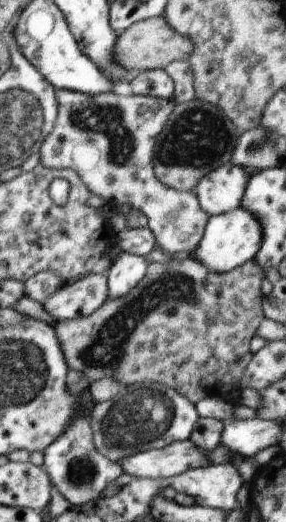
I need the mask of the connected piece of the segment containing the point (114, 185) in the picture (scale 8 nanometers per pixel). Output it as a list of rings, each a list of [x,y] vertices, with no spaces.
[[[55,89],[57,98],[57,120],[55,126],[40,146],[40,164],[51,169],[75,170],[82,178],[85,186],[95,196],[101,196],[106,207],[121,207],[129,204],[145,214],[147,226],[153,232],[157,244],[169,256],[190,256],[197,248],[210,217],[201,205],[194,191],[178,191],[167,188],[155,176],[154,146],[158,136],[163,132],[167,120],[176,103],[151,95],[118,95],[111,92],[101,94],[83,94],[67,89]]]

